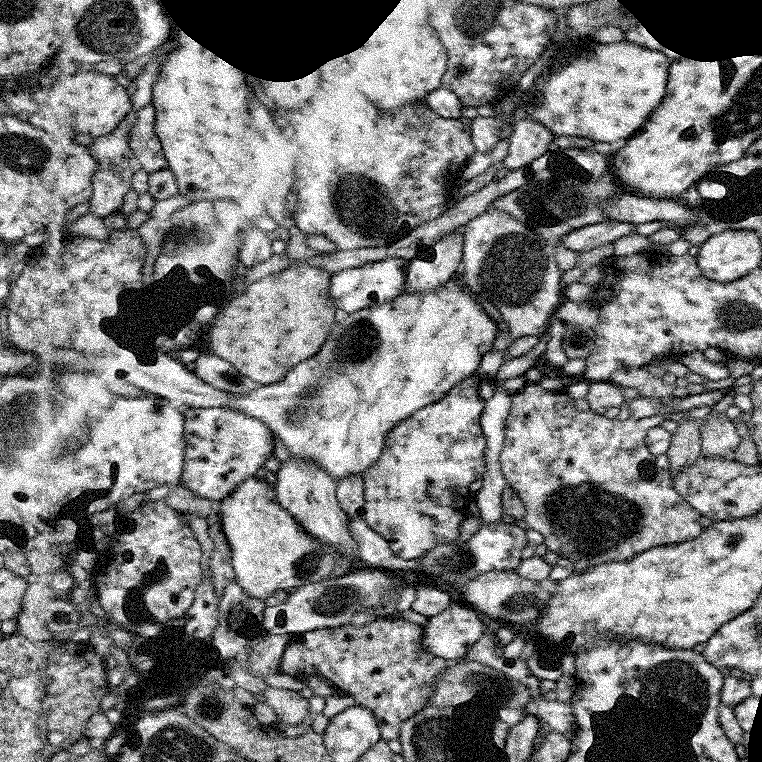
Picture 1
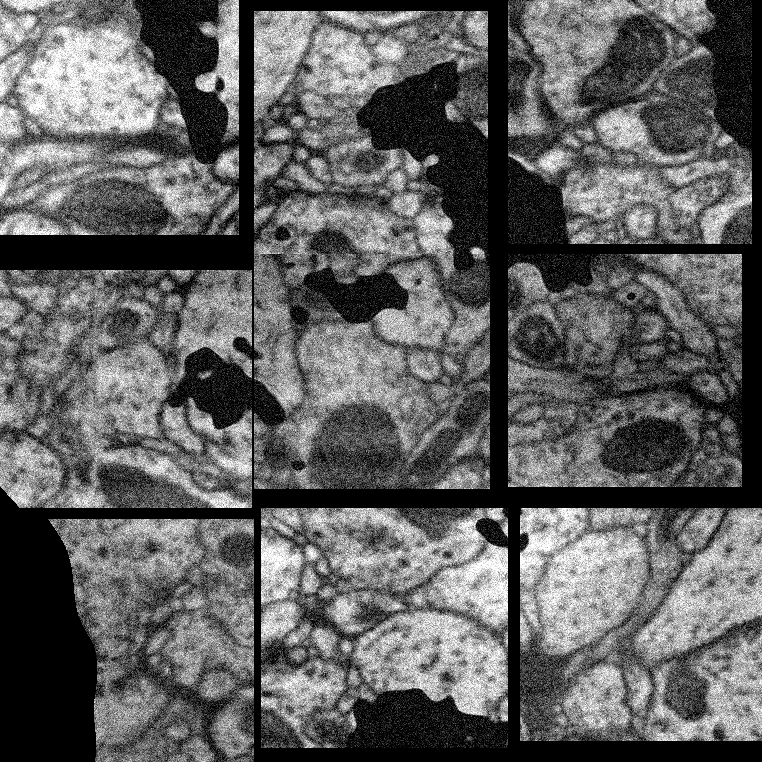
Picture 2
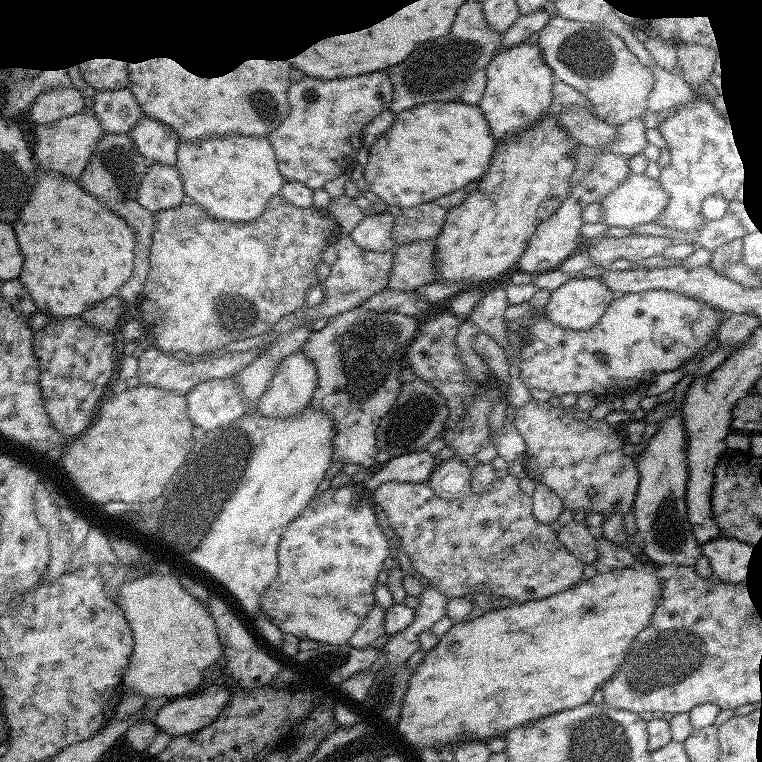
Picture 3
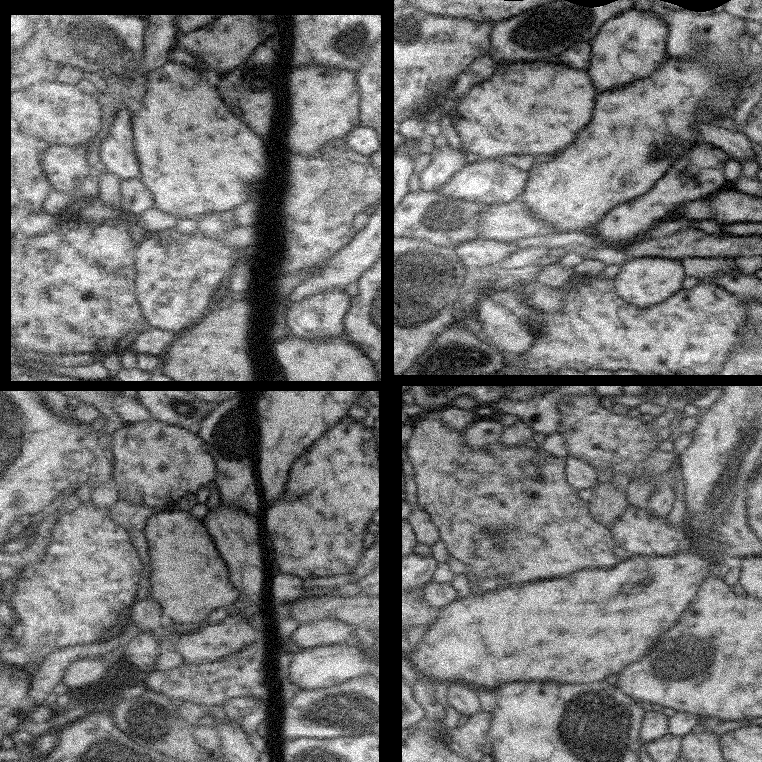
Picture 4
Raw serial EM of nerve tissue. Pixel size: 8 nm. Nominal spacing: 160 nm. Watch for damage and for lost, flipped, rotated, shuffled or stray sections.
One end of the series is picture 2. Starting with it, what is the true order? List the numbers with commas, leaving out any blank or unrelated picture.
2, 1, 4, 3

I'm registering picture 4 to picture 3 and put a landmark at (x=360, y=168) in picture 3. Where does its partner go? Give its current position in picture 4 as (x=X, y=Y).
(x=448, y=112)

